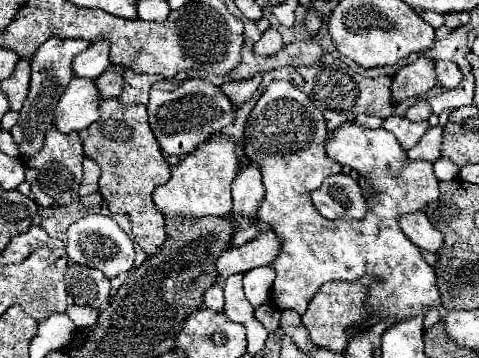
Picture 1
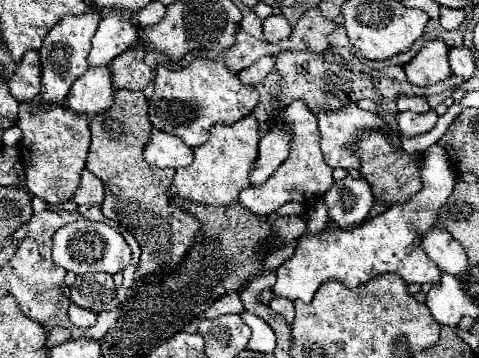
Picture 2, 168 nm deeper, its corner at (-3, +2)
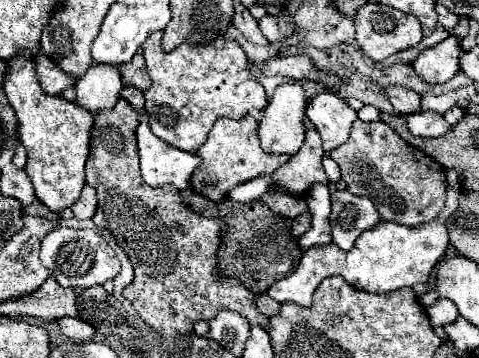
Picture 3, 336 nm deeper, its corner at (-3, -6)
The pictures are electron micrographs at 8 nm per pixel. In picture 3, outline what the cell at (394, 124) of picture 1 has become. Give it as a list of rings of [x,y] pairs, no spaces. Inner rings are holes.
[[[417,112],[417,114],[407,116],[407,128],[413,136],[437,138],[437,136],[445,134],[451,126],[437,112]]]

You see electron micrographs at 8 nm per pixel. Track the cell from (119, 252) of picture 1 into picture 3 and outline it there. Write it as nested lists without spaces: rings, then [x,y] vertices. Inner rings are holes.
[[[55,228],[41,242],[41,262],[63,288],[89,288],[113,280],[121,272],[121,262],[109,242],[93,230]]]

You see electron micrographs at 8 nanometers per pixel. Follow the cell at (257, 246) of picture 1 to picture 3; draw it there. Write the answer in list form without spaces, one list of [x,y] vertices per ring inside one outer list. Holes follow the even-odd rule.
[[[309,212],[297,216],[291,226],[293,226],[293,236],[295,236],[295,238],[303,236],[303,234],[309,230],[309,226],[311,226],[311,216],[309,216]]]

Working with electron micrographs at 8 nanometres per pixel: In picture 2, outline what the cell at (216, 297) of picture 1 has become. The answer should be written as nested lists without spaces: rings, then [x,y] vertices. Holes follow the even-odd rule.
[[[225,294],[221,300],[213,302],[211,308],[207,312],[203,312],[203,318],[217,318],[221,314],[229,314],[229,312],[243,312],[241,300],[237,294]]]

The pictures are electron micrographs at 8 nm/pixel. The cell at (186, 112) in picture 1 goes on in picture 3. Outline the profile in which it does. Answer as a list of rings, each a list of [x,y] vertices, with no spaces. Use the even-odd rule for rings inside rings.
[[[157,30],[143,44],[143,56],[153,80],[145,92],[145,112],[155,136],[195,154],[219,118],[241,120],[251,110],[265,108],[265,90],[251,74],[247,56],[237,42],[227,42],[223,48],[183,44],[173,52],[163,52],[162,36],[163,31]]]

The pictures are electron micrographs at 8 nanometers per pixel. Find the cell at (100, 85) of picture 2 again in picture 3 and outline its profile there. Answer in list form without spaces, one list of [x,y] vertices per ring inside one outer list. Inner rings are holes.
[[[93,64],[77,82],[75,82],[75,104],[89,110],[109,110],[119,100],[119,92],[123,90],[121,74],[117,66],[109,64]]]

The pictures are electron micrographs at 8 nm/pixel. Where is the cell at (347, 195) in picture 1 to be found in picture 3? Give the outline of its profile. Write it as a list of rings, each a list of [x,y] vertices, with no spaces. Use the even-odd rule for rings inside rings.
[[[337,190],[331,194],[331,202],[331,238],[341,250],[351,250],[361,232],[381,222],[373,202],[369,198],[355,196],[349,190]]]

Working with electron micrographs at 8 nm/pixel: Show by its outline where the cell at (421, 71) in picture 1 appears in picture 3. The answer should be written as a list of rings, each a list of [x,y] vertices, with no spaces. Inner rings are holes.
[[[449,36],[437,46],[425,48],[413,62],[413,68],[427,84],[445,84],[459,72],[459,54],[459,40]]]

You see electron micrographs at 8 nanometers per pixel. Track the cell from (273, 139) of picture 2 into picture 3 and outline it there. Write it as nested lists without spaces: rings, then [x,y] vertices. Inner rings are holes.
[[[281,84],[275,94],[271,96],[271,102],[263,110],[263,120],[259,122],[259,140],[261,148],[269,154],[289,154],[293,156],[303,140],[305,140],[305,98],[303,98],[303,88],[299,84]]]

